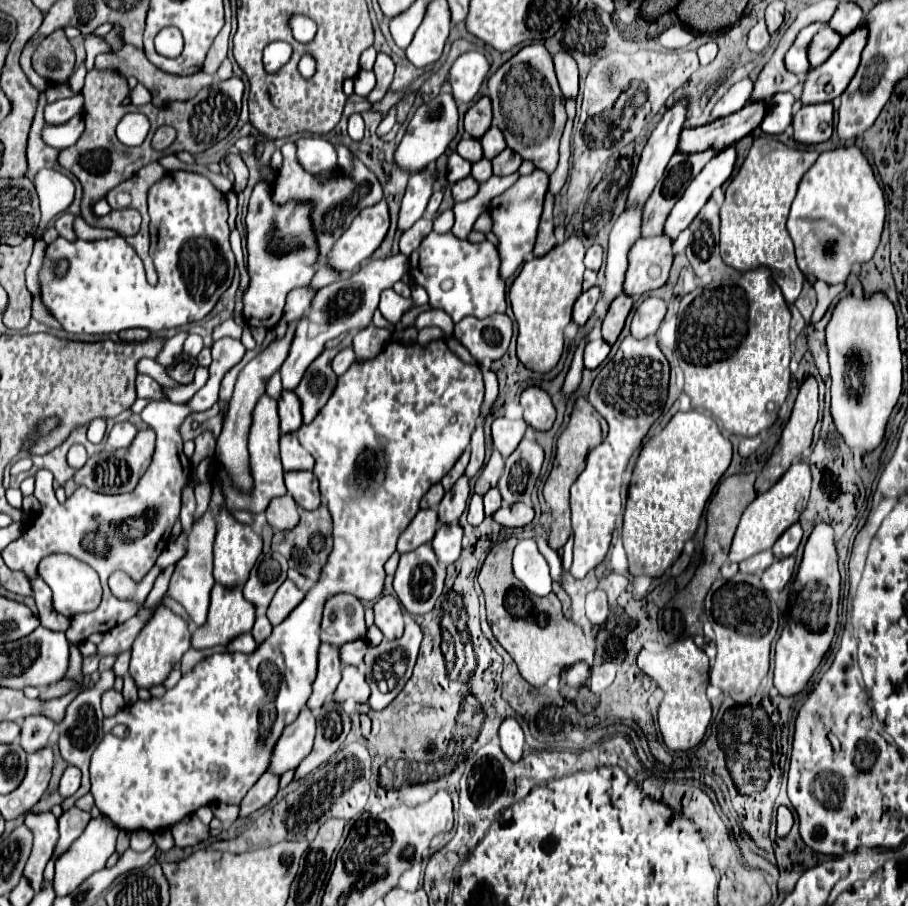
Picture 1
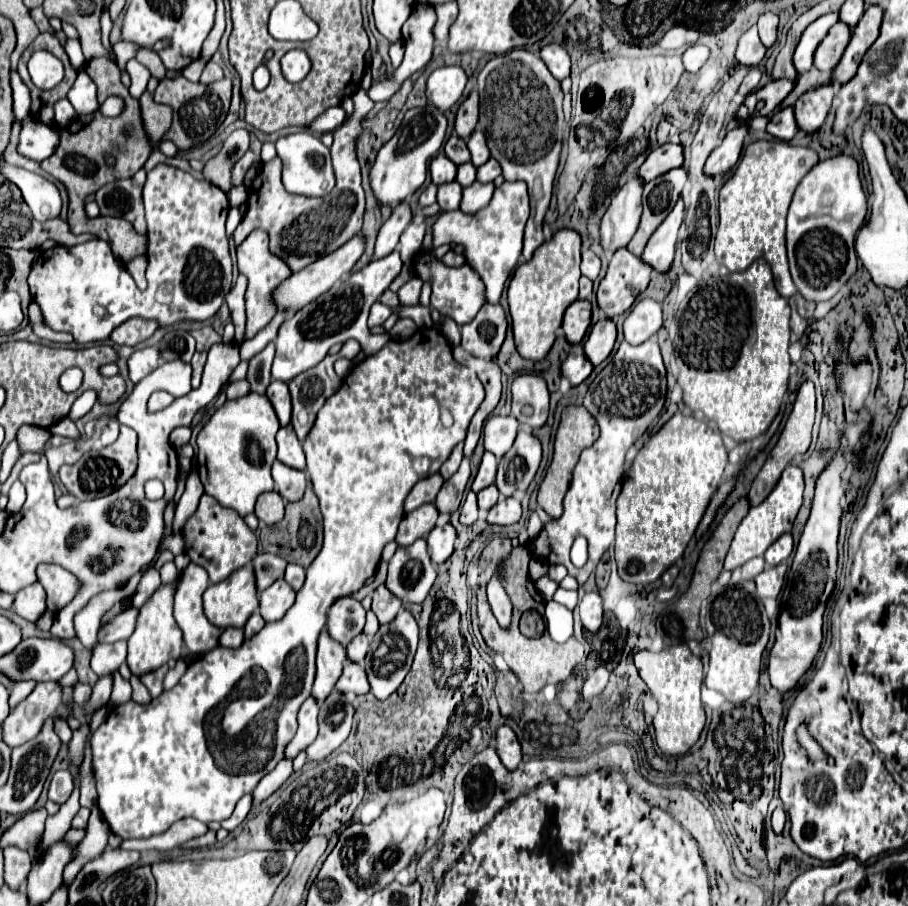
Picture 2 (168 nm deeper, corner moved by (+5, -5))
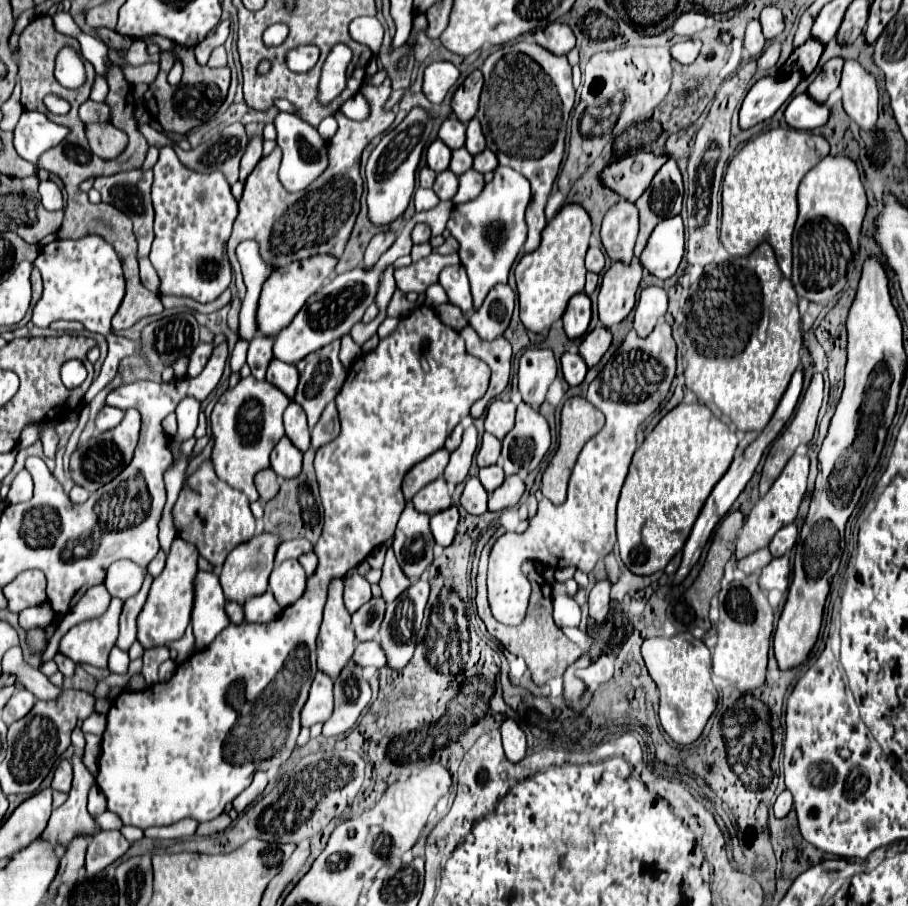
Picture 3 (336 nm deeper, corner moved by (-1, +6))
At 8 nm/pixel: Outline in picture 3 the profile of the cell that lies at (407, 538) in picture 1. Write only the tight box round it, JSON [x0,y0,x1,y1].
[413,477,451,515]

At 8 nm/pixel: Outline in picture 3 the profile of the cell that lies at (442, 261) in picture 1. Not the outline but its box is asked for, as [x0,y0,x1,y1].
[439,265,473,313]

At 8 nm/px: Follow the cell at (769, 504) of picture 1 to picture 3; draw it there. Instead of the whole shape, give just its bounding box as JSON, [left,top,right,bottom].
[735,453,809,559]

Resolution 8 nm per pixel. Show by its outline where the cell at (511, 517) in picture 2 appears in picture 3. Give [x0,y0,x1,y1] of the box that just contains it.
[489,477,525,511]

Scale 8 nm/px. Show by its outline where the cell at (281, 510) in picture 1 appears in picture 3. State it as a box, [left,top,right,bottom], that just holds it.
[255,469,279,503]

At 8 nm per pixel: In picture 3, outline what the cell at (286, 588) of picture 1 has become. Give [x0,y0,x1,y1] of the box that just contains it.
[269,559,307,607]

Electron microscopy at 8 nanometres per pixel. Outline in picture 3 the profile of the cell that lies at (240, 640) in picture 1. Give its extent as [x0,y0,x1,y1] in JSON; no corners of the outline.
[225,601,243,625]

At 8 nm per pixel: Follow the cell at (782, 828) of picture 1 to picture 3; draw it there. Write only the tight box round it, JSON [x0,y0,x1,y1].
[775,791,793,817]

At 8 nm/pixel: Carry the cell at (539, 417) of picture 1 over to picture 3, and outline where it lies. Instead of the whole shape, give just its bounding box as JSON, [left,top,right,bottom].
[519,349,557,407]

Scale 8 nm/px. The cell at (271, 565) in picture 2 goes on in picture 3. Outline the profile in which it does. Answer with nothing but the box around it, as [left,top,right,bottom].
[275,539,313,565]

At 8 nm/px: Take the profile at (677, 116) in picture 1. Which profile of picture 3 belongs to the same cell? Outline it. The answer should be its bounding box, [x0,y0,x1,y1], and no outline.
[601,199,639,265]

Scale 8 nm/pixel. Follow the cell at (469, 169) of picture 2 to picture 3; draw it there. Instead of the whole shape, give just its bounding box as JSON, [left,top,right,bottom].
[449,147,473,175]

